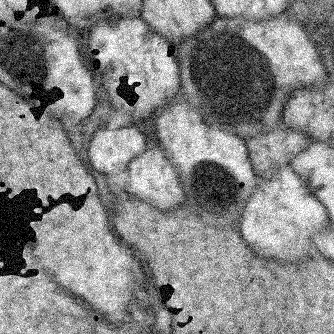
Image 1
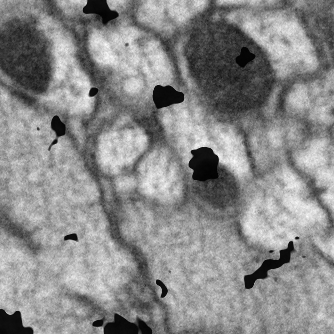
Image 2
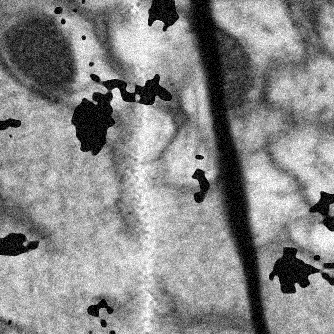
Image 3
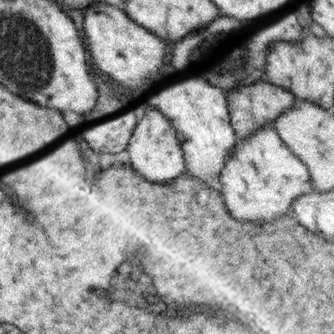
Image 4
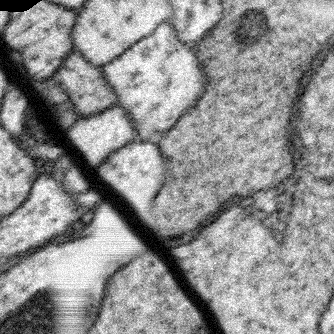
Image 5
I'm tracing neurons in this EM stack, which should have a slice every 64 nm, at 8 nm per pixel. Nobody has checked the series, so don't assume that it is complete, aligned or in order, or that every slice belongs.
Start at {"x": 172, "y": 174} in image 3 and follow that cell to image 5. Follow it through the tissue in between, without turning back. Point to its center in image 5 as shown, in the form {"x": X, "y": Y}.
{"x": 132, "y": 173}

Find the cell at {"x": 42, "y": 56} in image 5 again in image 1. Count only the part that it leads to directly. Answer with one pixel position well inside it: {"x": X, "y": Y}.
{"x": 329, "y": 117}

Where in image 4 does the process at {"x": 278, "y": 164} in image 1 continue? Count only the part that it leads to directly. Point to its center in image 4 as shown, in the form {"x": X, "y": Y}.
{"x": 249, "y": 109}

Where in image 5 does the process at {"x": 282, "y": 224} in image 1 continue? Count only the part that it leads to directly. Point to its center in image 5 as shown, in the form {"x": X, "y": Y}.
{"x": 158, "y": 77}

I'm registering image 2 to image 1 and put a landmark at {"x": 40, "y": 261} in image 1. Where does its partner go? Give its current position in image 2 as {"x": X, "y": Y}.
{"x": 44, "y": 265}

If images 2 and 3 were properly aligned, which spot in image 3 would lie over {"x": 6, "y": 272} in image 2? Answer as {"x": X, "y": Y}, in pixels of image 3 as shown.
{"x": 22, "y": 271}

